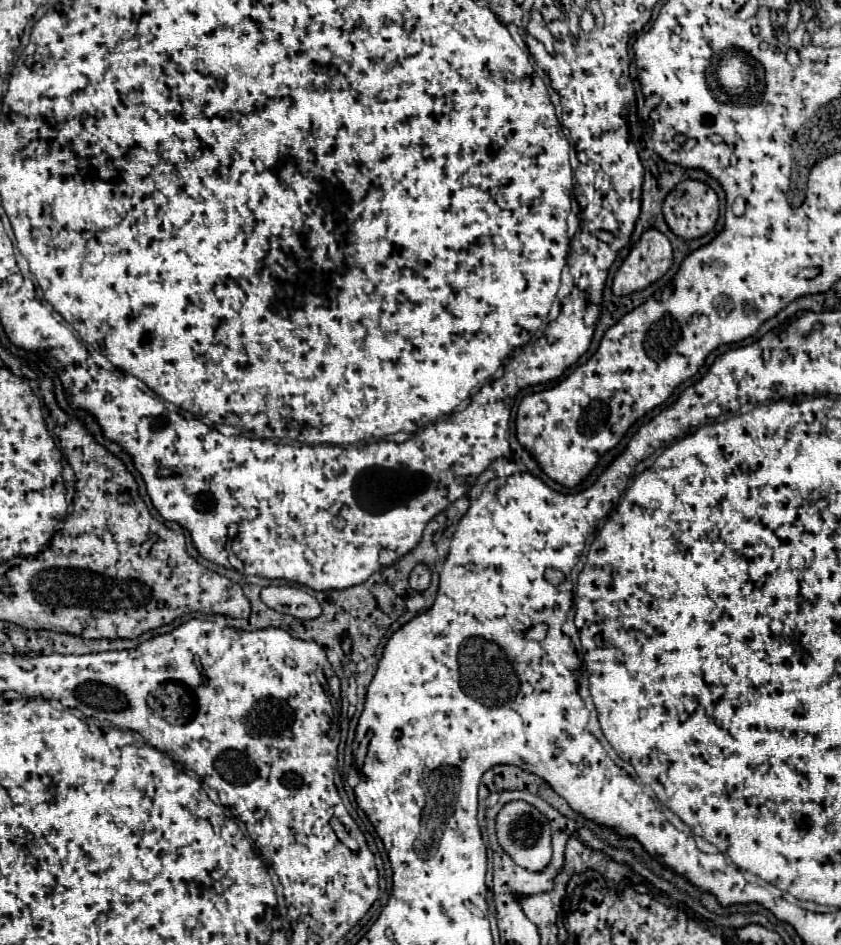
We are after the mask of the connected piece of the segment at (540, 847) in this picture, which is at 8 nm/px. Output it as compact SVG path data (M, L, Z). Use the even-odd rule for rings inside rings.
M509 801L497 815L497 839L499 845L511 855L511 859L529 869L541 871L551 861L551 827L549 821L525 801Z

